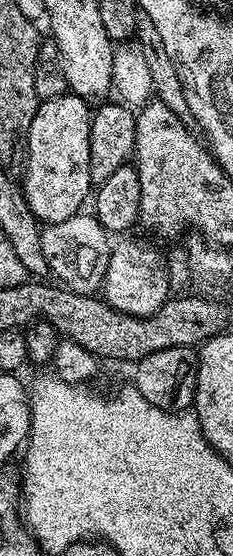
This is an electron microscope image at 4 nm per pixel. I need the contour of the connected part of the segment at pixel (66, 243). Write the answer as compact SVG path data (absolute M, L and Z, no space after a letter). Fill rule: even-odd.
M79 212L68 216L68 220L43 225L42 247L53 277L58 277L55 279L67 290L75 290L78 294L97 295L103 289L112 249L111 240L106 238L109 238L108 231L90 212Z

